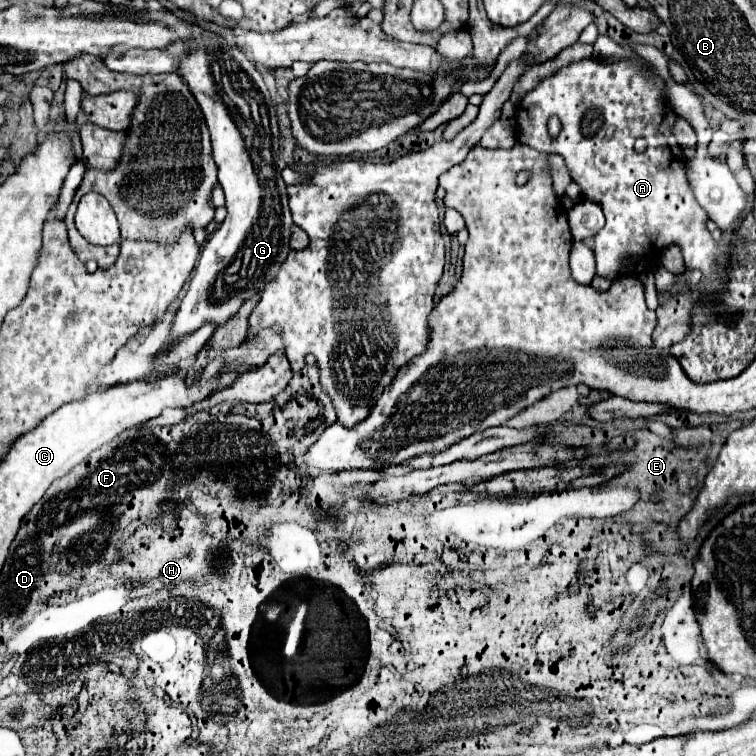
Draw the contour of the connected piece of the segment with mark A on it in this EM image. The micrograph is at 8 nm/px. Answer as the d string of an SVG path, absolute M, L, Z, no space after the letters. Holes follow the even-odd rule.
M586 58L586 60L580 60L580 62L572 62L572 64L564 66L564 68L560 68L556 74L544 78L532 92L528 92L528 94L522 98L522 102L520 102L520 106L518 106L518 112L516 112L518 142L528 144L528 146L532 146L532 148L536 148L536 150L542 150L542 152L552 152L552 154L564 156L566 166L568 166L568 170L570 170L570 174L572 174L572 180L580 184L582 194L584 194L588 200L600 204L602 210L604 210L606 224L604 224L604 228L594 236L596 274L602 276L602 278L608 278L608 280L616 282L618 278L624 276L624 266L628 264L628 260L634 260L634 258L638 258L638 260L658 260L658 258L662 256L664 248L668 248L668 246L678 246L678 248L682 250L686 268L690 268L690 270L700 270L702 276L718 276L718 272L720 272L718 244L716 244L716 240L712 238L710 230L706 228L708 214L702 212L702 208L698 206L698 202L696 202L696 198L694 198L694 194L692 194L692 190L690 190L690 186L688 186L688 182L686 182L684 160L678 158L678 156L682 156L682 150L680 150L680 146L678 146L678 142L674 140L672 130L670 130L672 124L674 124L674 120L676 120L676 114L674 114L674 110L672 110L670 104L668 104L668 96L666 96L666 90L664 90L664 82L662 82L660 76L656 74L654 66L642 59L620 60L612 64L606 64L604 62L602 64L602 62L592 60L592 58ZM550 116L558 116L560 122L562 122L562 130L560 130L560 134L558 134L556 138L546 136L546 124L548 124L548 118L550 118ZM636 136L642 136L642 138L646 138L646 140L650 142L650 148L646 148L646 152L642 152L642 154L638 154L638 152L634 150L634 140L636 140Z

